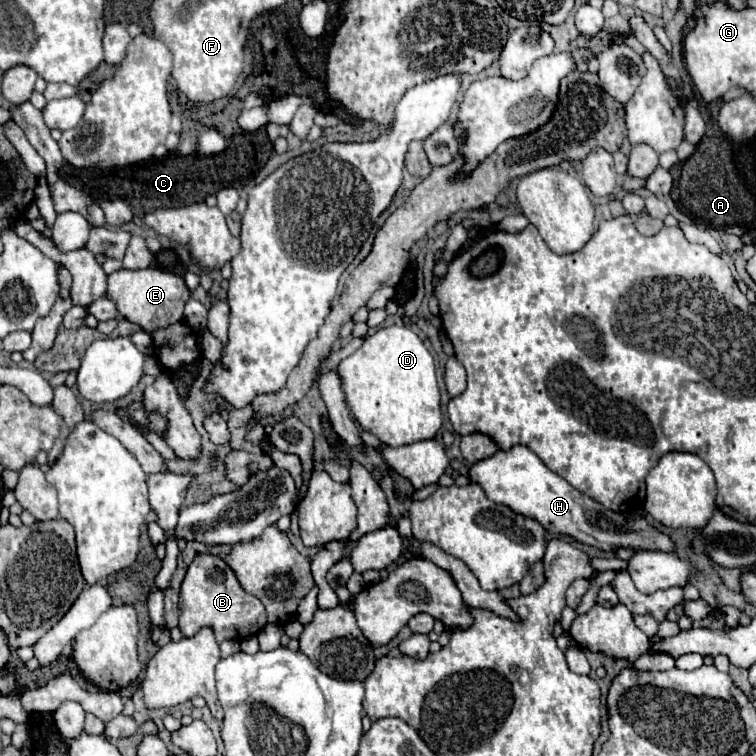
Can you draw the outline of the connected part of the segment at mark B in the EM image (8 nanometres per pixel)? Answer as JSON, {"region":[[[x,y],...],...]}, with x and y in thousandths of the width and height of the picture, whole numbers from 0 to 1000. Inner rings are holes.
{"region":[[[262,733],[257,743],[249,749],[249,757],[241,767],[238,778],[238,799],[235,799],[238,825],[243,841],[257,841],[265,831],[275,828],[283,833],[286,847],[323,847],[328,841],[341,839],[352,828],[352,807],[347,796],[323,783],[315,772],[307,751],[291,738],[280,733]]]}

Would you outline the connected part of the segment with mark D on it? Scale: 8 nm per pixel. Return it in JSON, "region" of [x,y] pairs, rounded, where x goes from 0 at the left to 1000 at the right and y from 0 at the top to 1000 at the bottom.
{"region":[[[505,431],[489,442],[481,455],[447,481],[447,497],[458,521],[458,534],[474,561],[497,574],[511,590],[534,590],[556,582],[569,582],[585,563],[582,548],[582,513],[577,505],[574,474],[561,452],[540,431]]]}

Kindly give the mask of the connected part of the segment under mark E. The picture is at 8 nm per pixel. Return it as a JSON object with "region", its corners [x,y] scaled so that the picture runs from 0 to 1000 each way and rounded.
{"region":[[[190,354],[190,357],[153,357],[143,365],[143,394],[151,397],[156,413],[183,429],[185,434],[204,439],[212,434],[220,434],[225,429],[233,429],[241,423],[241,410],[246,397],[251,394],[251,386],[243,376],[243,370],[228,360],[214,360],[209,354]]]}

